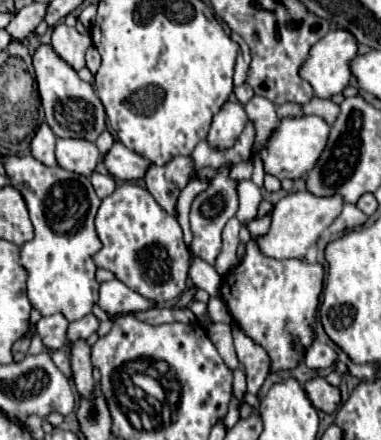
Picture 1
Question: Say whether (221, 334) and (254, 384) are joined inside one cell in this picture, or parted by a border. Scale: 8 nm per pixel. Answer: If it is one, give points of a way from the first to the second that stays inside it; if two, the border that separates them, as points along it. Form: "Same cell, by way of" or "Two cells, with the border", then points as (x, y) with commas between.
Two cells, with the border (234, 330), (233, 345), (235, 348), (236, 356), (238, 357), (239, 367)

